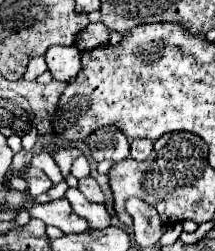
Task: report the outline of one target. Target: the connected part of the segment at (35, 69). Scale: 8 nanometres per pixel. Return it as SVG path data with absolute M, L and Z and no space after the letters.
M38 56L38 58L32 58L30 60L30 64L28 64L28 70L26 70L26 74L24 74L24 78L26 80L34 80L34 78L38 78L42 72L46 72L46 58L44 56Z

